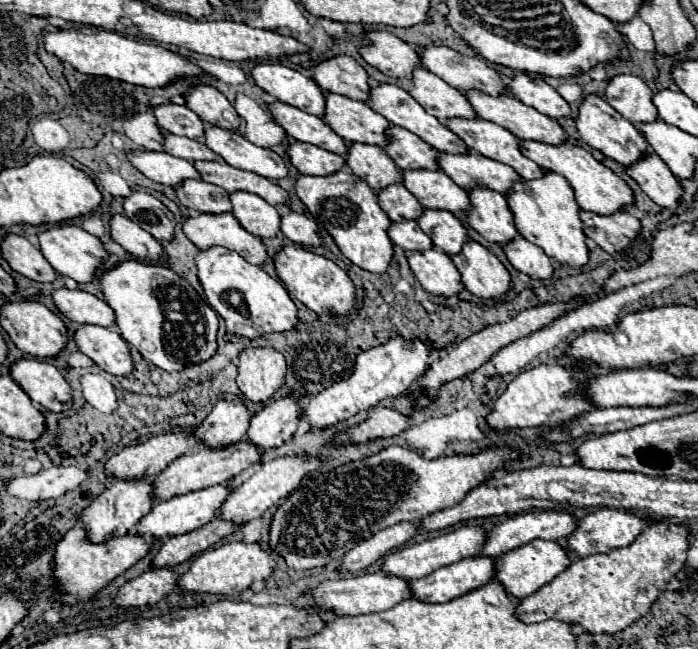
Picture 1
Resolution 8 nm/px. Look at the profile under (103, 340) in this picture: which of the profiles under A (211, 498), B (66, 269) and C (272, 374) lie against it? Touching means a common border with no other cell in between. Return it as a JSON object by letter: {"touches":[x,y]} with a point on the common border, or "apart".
{"A":"apart","B":"apart","C":"apart"}

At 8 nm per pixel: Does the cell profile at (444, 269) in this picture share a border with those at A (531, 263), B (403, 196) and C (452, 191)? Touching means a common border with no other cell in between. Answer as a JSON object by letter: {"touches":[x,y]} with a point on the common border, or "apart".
{"A":"apart","B":"apart","C":"apart"}

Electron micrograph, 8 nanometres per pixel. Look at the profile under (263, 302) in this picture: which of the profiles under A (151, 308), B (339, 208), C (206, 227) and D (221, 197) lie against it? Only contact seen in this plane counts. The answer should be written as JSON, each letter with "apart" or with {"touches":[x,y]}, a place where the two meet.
{"A":{"touches":[211,307]},"B":"apart","C":{"touches":[235,252]},"D":"apart"}

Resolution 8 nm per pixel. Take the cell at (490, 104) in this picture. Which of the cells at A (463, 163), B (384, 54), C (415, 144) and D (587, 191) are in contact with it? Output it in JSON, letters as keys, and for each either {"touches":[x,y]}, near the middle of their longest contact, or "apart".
{"A":"apart","B":"apart","C":"apart","D":{"touches":[543,142]}}

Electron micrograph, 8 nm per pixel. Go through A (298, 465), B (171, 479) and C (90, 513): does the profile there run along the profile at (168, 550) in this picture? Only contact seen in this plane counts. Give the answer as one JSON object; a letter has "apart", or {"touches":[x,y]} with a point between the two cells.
{"A":{"touches":[228,521]},"B":"apart","C":"apart"}

